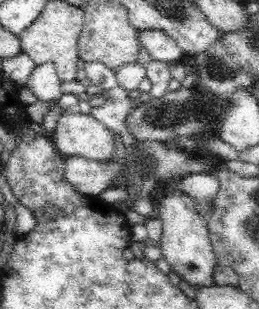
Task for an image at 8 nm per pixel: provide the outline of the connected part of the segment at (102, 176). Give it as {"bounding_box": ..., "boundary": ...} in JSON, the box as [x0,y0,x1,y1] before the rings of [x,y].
{"bounding_box":[64,156,123,196],"boundary":[[[81,156],[64,158],[64,178],[83,195],[98,196],[111,187],[111,181],[123,174],[120,162],[109,160],[99,162]]]}

